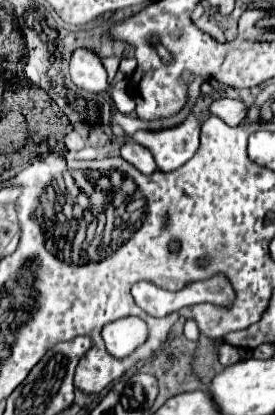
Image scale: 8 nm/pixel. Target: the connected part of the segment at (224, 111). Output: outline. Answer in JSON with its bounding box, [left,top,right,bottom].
[207,99,247,127]

